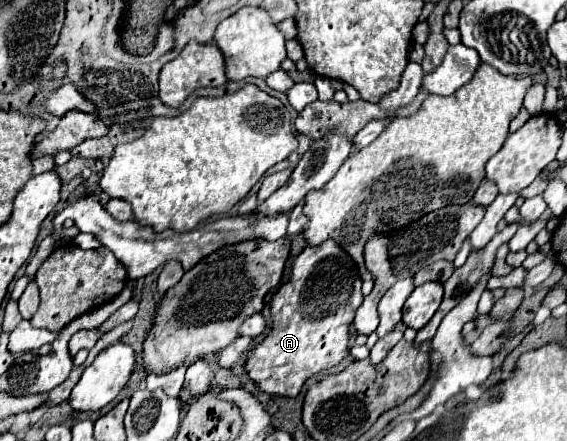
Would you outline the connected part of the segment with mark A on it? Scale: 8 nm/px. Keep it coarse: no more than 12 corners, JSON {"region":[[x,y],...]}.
{"region":[[333,240],[307,246],[269,302],[245,372],[297,398],[349,356],[361,278]]}

